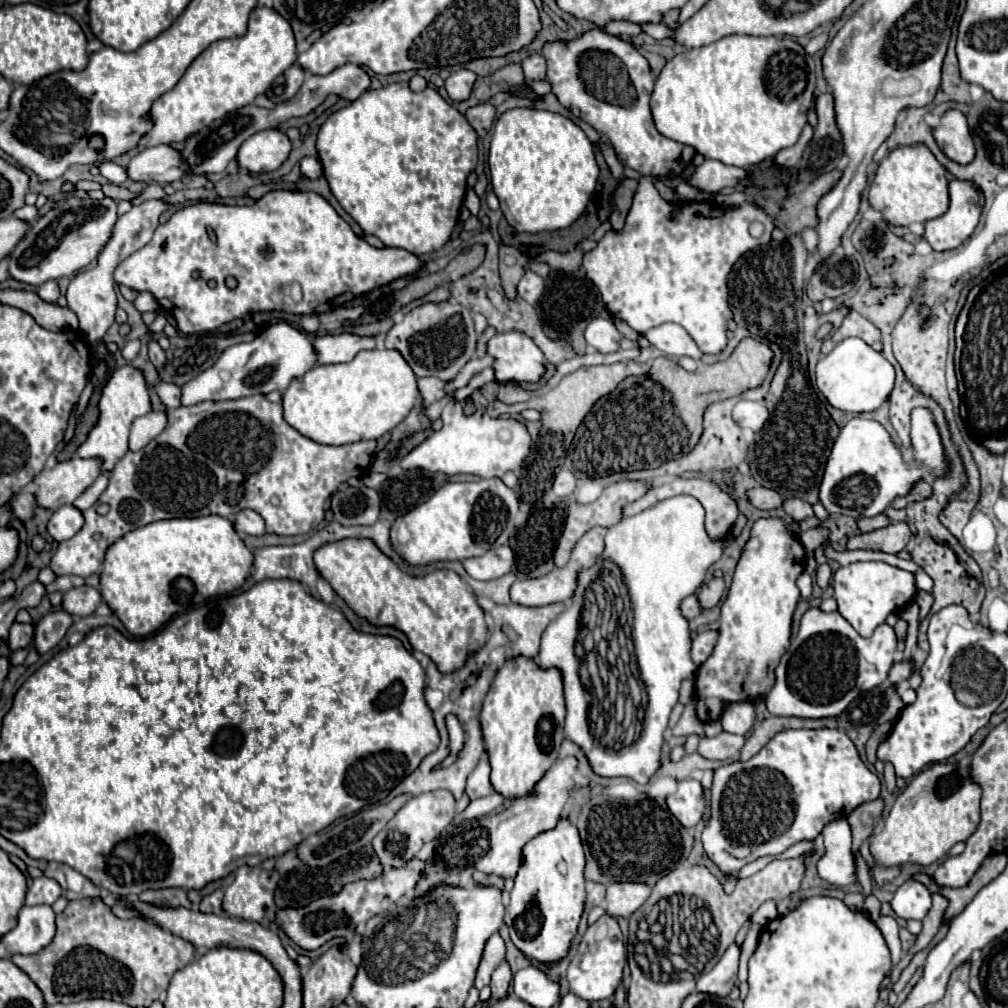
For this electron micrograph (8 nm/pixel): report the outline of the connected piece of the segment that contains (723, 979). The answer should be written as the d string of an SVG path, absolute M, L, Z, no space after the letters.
M730 944L728 950L724 952L724 956L720 958L720 962L708 974L702 974L698 978L696 990L722 994L722 996L730 994L730 990L734 988L734 982L736 982L736 974L738 974L738 958L740 958L740 946Z

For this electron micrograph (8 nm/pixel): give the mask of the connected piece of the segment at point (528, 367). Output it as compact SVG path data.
M498 332L488 342L488 354L494 356L498 382L536 382L544 374L544 354L522 332Z

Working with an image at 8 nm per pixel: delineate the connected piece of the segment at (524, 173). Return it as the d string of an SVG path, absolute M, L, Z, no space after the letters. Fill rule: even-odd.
M534 108L506 110L496 120L488 164L500 210L518 232L530 234L568 228L586 210L600 174L588 136L570 118Z

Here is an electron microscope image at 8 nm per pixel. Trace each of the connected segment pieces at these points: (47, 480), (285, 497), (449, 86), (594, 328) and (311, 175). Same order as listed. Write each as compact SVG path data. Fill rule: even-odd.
M78 456L58 462L54 468L46 468L34 478L38 484L36 504L48 510L58 510L64 504L72 504L96 478L98 462L82 460Z
M264 394L228 402L200 402L198 406L180 406L168 412L166 428L152 442L148 442L138 452L128 450L126 456L116 464L108 488L98 498L98 504L108 504L110 512L100 516L96 512L96 506L88 508L84 512L84 526L70 540L60 542L54 548L50 568L56 576L76 574L86 578L100 572L106 548L138 526L146 526L156 520L194 518L208 514L232 518L238 510L244 510L250 504L256 504L256 510L264 518L268 534L306 534L324 520L324 502L338 490L338 486L352 476L364 476L368 472L374 450L376 440L360 440L344 446L324 446L302 436L284 420L282 404L266 400ZM96 532L100 534L100 540L94 540Z
M458 70L454 74L450 74L446 78L446 90L448 90L448 96L454 100L454 102L462 102L470 96L472 92L472 86L476 82L476 74L472 70Z
M593 318L586 327L586 342L598 352L616 352L620 348L622 334L614 326L612 318Z
M302 158L300 160L300 172L304 178L314 180L314 178L322 176L322 166L320 166L318 158Z

